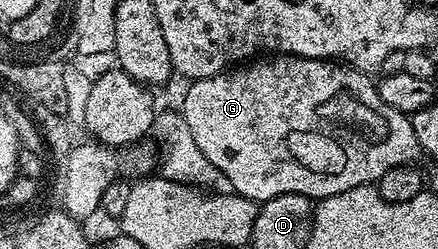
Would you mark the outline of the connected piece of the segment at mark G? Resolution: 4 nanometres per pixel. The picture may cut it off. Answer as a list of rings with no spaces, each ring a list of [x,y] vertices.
[[[293,54],[264,56],[259,60],[249,61],[239,68],[216,74],[212,78],[197,78],[189,81],[188,91],[184,94],[182,121],[190,128],[190,136],[194,136],[194,144],[202,148],[202,156],[206,156],[206,160],[210,160],[210,164],[214,164],[214,168],[218,168],[218,172],[222,172],[222,176],[230,180],[233,191],[244,198],[249,198],[257,204],[269,202],[274,196],[283,194],[301,194],[313,200],[329,198],[338,192],[350,192],[350,188],[379,183],[380,178],[386,176],[386,172],[390,172],[390,168],[411,166],[419,163],[419,158],[422,158],[420,141],[412,127],[411,117],[398,112],[398,108],[390,108],[390,104],[382,100],[377,83],[371,82],[368,78],[371,77],[365,71],[355,70],[354,67],[336,60],[295,58]]]

